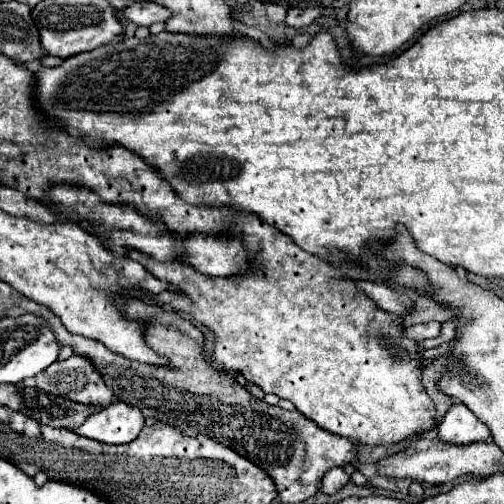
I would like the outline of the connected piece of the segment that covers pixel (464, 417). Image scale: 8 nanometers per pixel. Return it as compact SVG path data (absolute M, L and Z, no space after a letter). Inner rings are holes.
M453 404L443 422L437 426L439 438L443 442L453 444L469 444L469 442L481 442L489 438L489 428L465 406L465 404Z

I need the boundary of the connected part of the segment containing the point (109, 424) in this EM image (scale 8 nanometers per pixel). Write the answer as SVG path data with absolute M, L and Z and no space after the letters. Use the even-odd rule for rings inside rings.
M113 402L101 412L89 416L85 424L77 428L77 434L103 444L127 444L139 436L143 426L145 416L141 410L125 402Z

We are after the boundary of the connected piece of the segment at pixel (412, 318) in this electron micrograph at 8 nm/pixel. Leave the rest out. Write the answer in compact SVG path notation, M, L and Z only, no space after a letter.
M417 296L415 298L415 312L407 314L403 320L407 326L413 326L419 322L431 322L431 320L447 322L449 318L457 318L457 316L459 316L457 308L445 306L445 304L437 302L435 298L429 298L429 296Z

